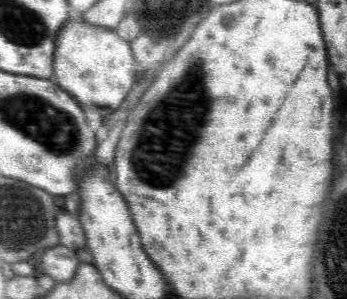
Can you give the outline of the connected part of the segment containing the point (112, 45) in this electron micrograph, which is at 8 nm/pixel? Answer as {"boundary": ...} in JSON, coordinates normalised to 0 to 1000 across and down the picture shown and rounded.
{"boundary":[[[196,70],[167,104],[153,244],[161,278],[182,301],[242,358],[277,365],[297,388],[323,385],[352,351],[406,251],[372,140],[352,130],[331,97],[277,90],[245,70]]]}

